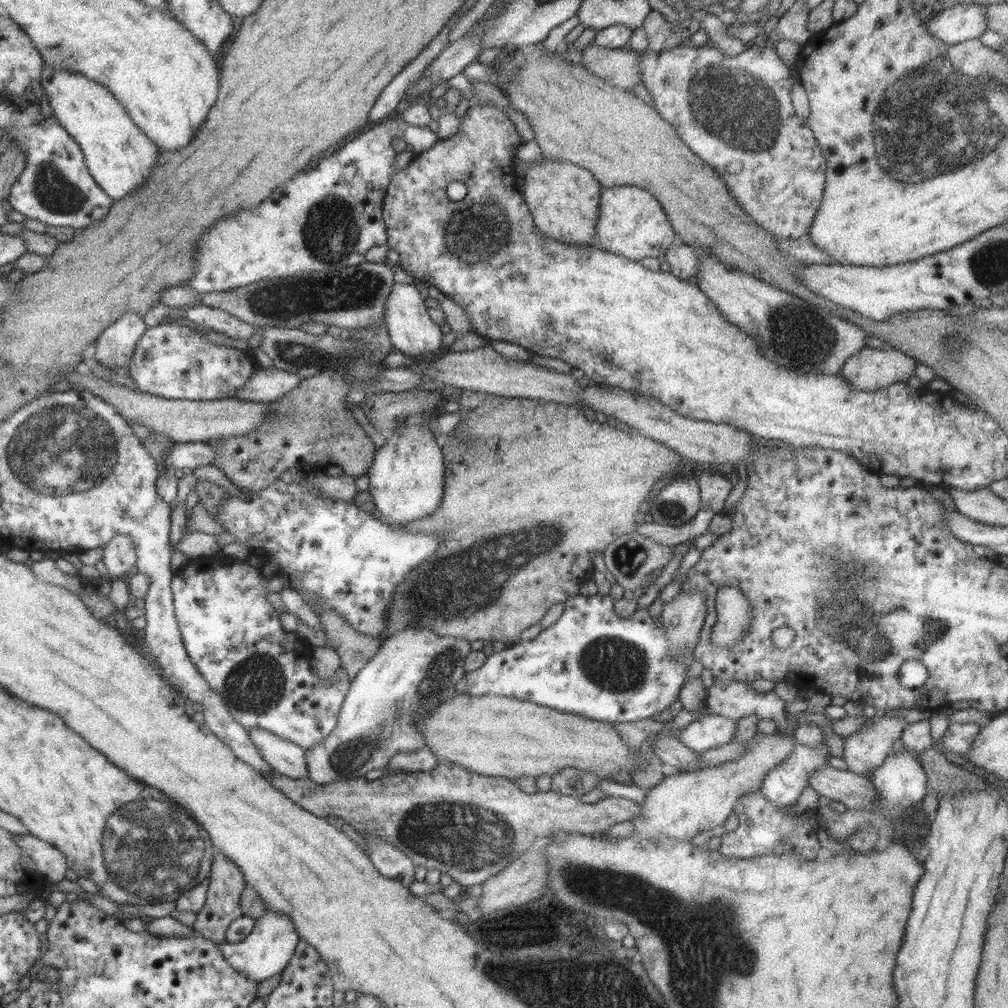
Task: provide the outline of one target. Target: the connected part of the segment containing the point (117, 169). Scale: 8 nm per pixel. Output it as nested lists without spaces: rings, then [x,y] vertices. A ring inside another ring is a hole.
[[[44,64],[40,86],[47,95],[52,116],[81,148],[85,166],[97,186],[112,198],[131,196],[149,178],[158,158],[158,147],[133,124],[123,105],[101,84],[77,73],[53,71]]]

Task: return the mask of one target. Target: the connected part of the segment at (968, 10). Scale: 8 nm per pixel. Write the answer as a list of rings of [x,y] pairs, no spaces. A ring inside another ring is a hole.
[[[972,3],[947,5],[936,16],[924,22],[926,32],[944,44],[955,45],[978,39],[988,28],[982,6]]]

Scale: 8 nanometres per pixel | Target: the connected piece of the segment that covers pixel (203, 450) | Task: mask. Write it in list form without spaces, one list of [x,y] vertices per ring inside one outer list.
[[[175,442],[171,445],[169,454],[163,458],[160,465],[189,471],[191,468],[211,463],[215,458],[215,451],[209,443],[204,442]]]

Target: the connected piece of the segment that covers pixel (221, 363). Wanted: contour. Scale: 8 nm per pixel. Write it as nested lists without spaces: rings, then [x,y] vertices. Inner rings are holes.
[[[158,323],[139,337],[127,363],[127,375],[141,392],[168,399],[217,400],[233,396],[259,368],[253,356],[236,347],[209,343],[193,329]]]

